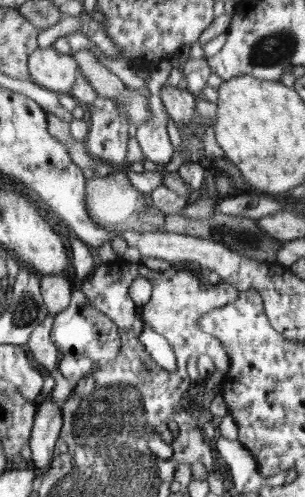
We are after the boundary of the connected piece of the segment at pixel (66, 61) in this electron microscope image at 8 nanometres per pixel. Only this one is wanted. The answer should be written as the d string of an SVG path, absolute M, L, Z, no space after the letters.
M53 45L36 49L29 57L31 81L57 93L71 94L78 74L78 63L71 54L58 52Z

